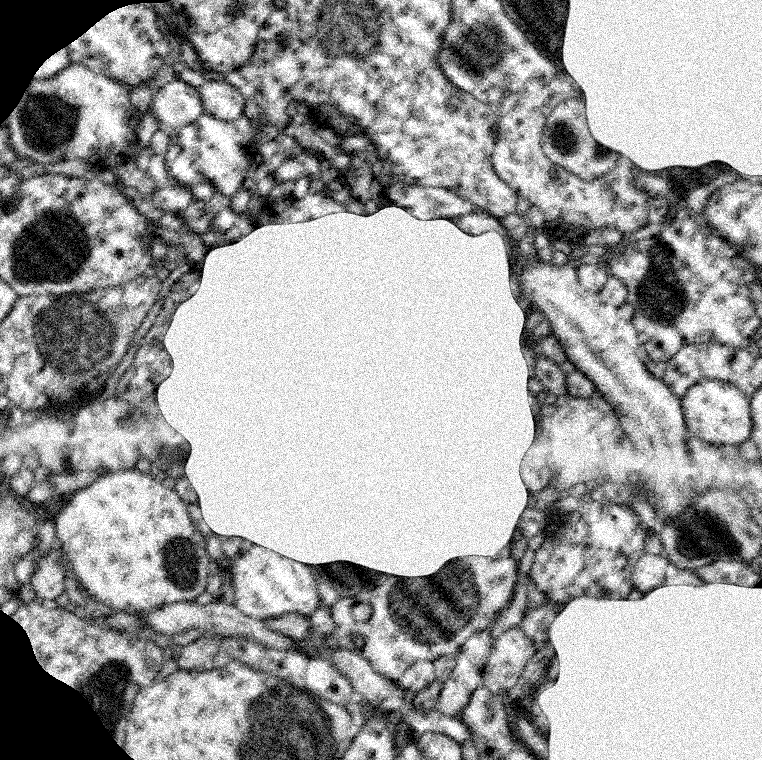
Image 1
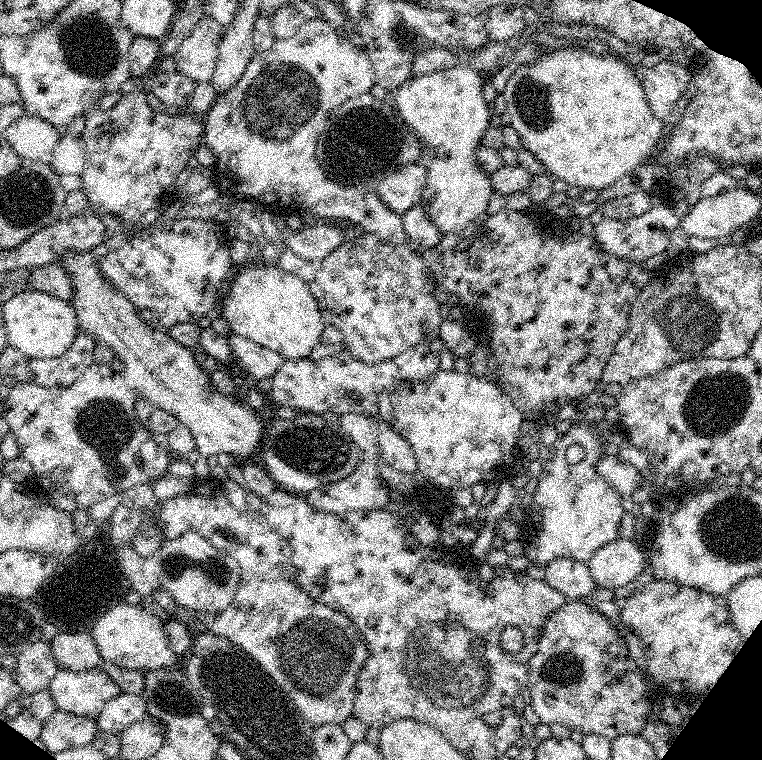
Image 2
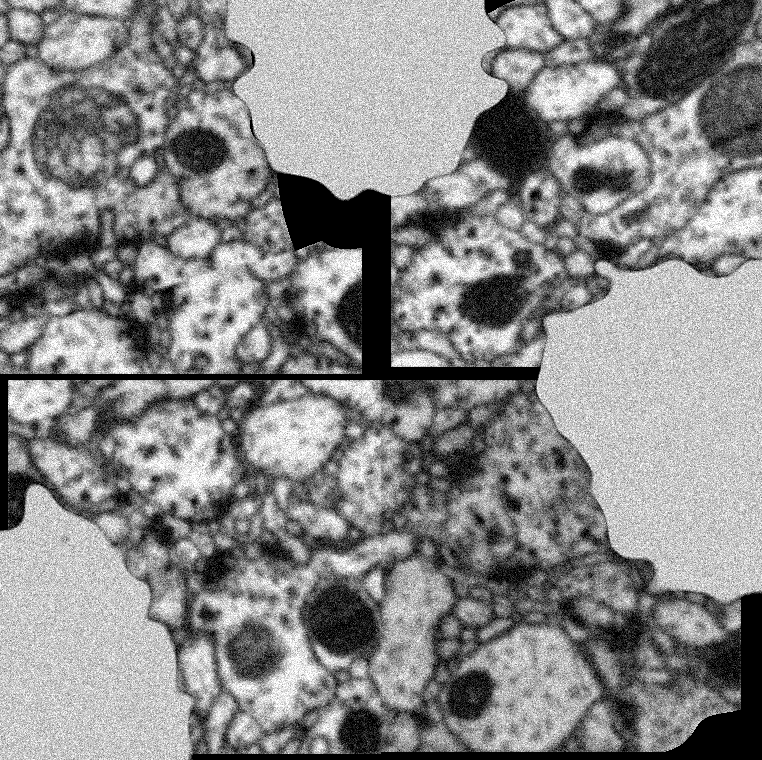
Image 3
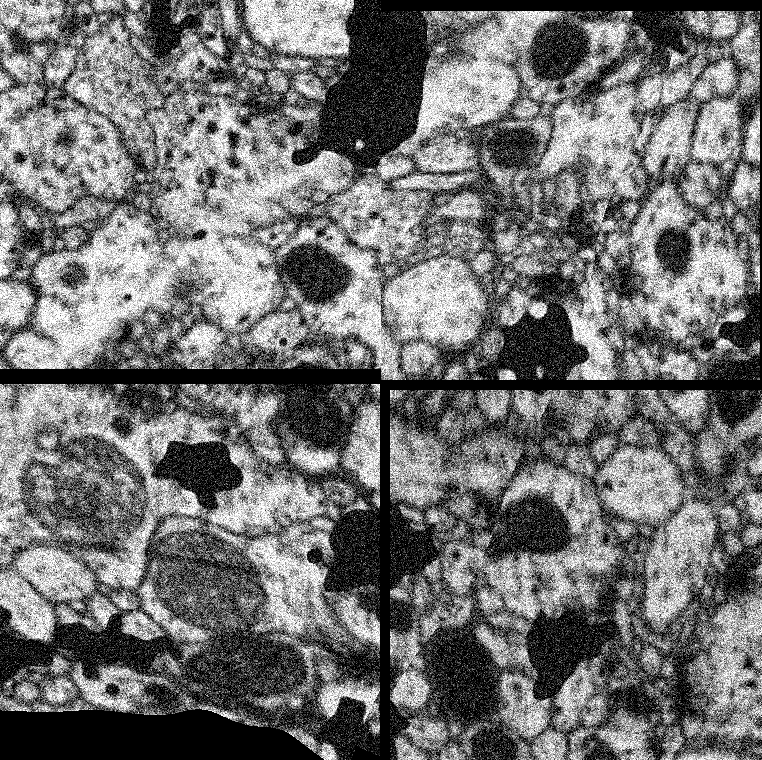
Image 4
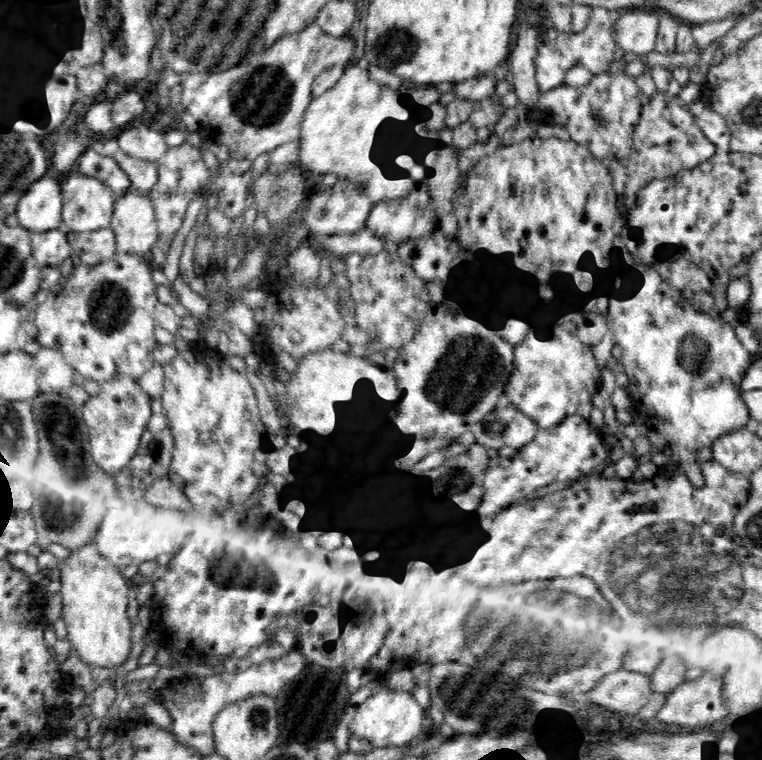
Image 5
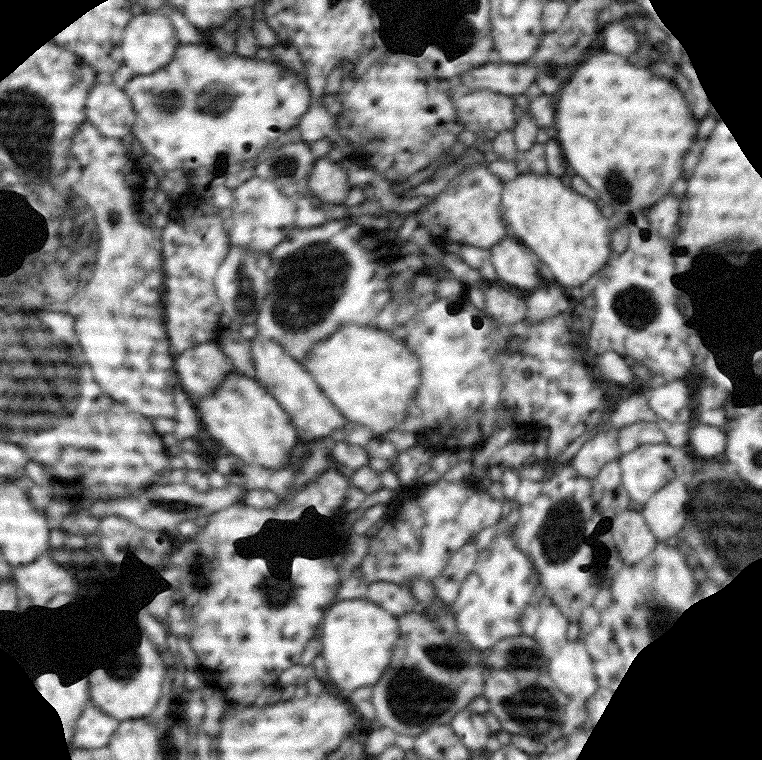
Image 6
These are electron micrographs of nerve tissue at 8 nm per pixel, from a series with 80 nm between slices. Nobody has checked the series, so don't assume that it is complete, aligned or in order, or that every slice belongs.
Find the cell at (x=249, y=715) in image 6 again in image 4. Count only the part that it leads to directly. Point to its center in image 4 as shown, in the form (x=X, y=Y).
(x=675, y=576)

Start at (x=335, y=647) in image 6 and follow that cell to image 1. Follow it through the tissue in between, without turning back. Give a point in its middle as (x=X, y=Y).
(x=716, y=411)

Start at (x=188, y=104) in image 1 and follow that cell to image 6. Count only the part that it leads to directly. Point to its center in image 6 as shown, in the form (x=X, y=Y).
(x=149, y=41)

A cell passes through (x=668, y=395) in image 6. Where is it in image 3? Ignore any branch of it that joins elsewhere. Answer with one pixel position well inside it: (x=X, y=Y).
(x=242, y=731)

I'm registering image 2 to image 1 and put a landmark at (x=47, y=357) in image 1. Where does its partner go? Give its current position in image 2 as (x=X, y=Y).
(x=706, y=298)

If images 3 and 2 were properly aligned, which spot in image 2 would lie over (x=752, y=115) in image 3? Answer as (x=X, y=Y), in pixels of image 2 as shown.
(x=326, y=653)

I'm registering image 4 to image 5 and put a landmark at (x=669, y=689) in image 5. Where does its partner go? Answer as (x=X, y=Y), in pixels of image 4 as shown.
(x=97, y=618)

